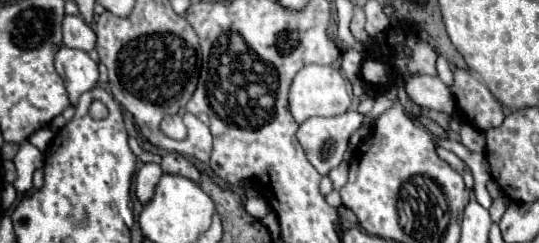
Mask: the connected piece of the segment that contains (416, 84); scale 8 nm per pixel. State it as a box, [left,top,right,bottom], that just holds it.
[404,75,454,115]

